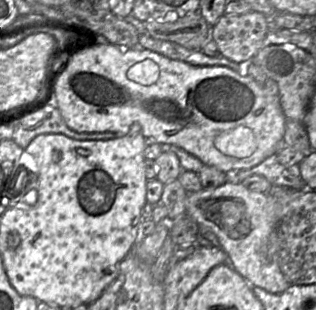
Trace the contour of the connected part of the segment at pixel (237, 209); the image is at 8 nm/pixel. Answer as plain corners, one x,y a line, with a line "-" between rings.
227,180
218,187
188,193
186,213
199,226
213,231
227,255
228,264
248,283
272,294
280,294
289,288
290,284
272,254
272,234
277,227
277,201
272,194
252,191
242,183

